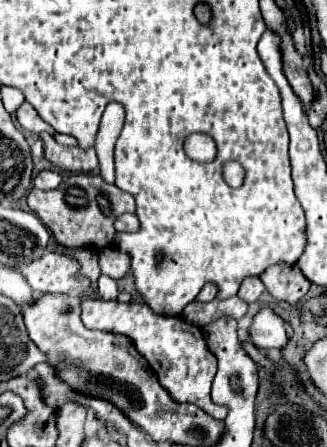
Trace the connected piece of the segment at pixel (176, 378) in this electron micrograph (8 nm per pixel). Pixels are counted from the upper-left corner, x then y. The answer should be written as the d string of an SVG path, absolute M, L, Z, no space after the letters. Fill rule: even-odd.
M91 295L81 297L81 321L87 329L121 333L133 339L137 351L147 359L153 371L157 371L157 379L161 379L161 385L169 391L173 399L177 399L179 403L193 403L213 419L225 417L225 407L213 405L209 397L211 383L217 373L217 359L207 349L207 343L197 325L187 323L179 317L153 315L153 311L149 311L139 301L119 303L119 301L103 301Z

